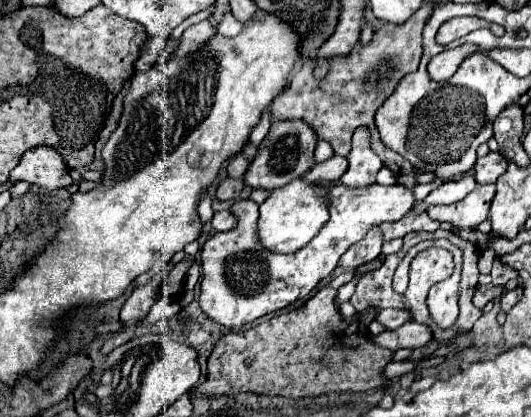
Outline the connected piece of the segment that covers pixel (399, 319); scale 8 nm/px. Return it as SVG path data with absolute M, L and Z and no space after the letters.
M380 309L376 315L376 321L386 329L396 329L396 327L404 325L406 321L410 321L410 313L398 311L398 309Z

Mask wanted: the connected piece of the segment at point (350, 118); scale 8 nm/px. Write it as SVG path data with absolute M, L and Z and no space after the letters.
M424 3L402 25L384 23L382 29L374 33L374 39L370 45L362 47L358 43L348 57L332 59L330 71L324 79L314 79L314 75L312 75L314 57L312 57L310 63L304 63L300 67L300 71L294 75L294 85L290 83L288 89L272 101L272 105L270 105L272 119L290 119L290 121L300 119L304 123L310 123L314 133L320 139L326 139L328 143L332 143L334 153L344 155L344 157L348 155L348 143L352 139L354 129L360 125L366 125L366 127L370 127L374 151L378 153L378 157L390 171L394 171L396 175L414 171L414 165L408 159L404 159L402 155L398 155L396 151L392 151L390 147L386 147L380 141L380 133L376 129L374 115L376 115L380 103L384 99L388 99L388 95L394 91L398 79L402 79L402 75L418 69L420 57L422 57L422 29L430 15L430 7L432 7L432 3Z

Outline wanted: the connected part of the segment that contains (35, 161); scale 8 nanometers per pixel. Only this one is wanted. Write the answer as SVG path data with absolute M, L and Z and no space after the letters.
M46 145L26 151L18 167L12 171L10 181L28 181L44 189L58 189L74 183L62 155Z

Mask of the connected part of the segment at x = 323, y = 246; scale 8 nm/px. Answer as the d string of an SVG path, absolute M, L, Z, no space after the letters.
M322 183L332 187L330 193L330 221L322 231L296 253L274 253L264 249L258 237L258 205L254 201L236 201L230 213L236 217L236 227L216 233L202 247L202 311L224 327L240 327L256 319L276 313L290 303L306 297L324 277L328 277L340 263L340 257L350 245L364 239L372 225L402 219L414 205L414 195L404 185L370 185L366 191L350 191L342 183Z

